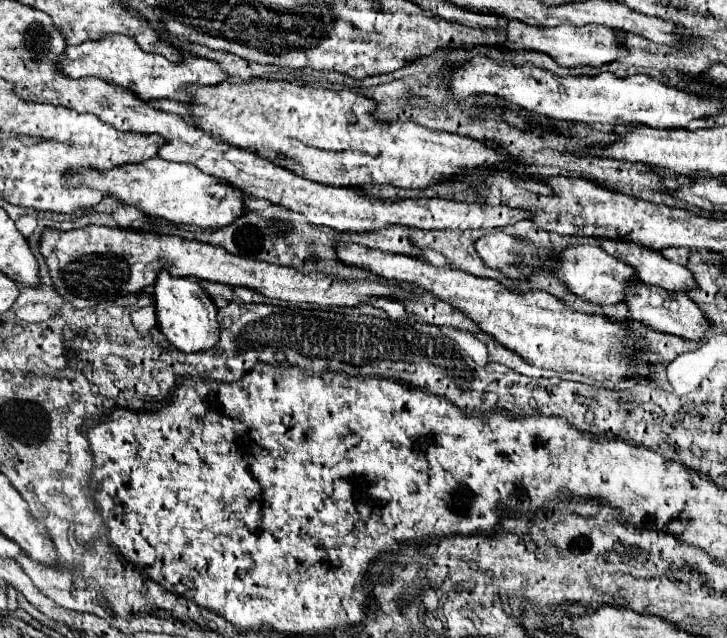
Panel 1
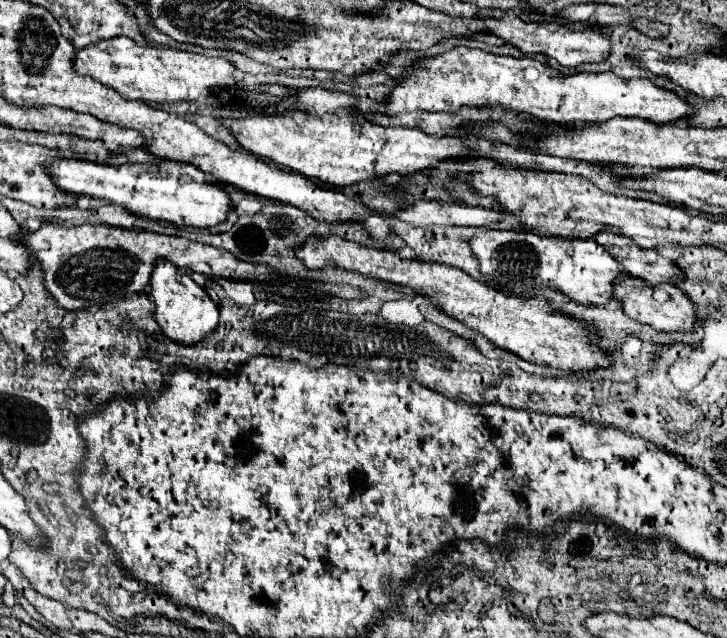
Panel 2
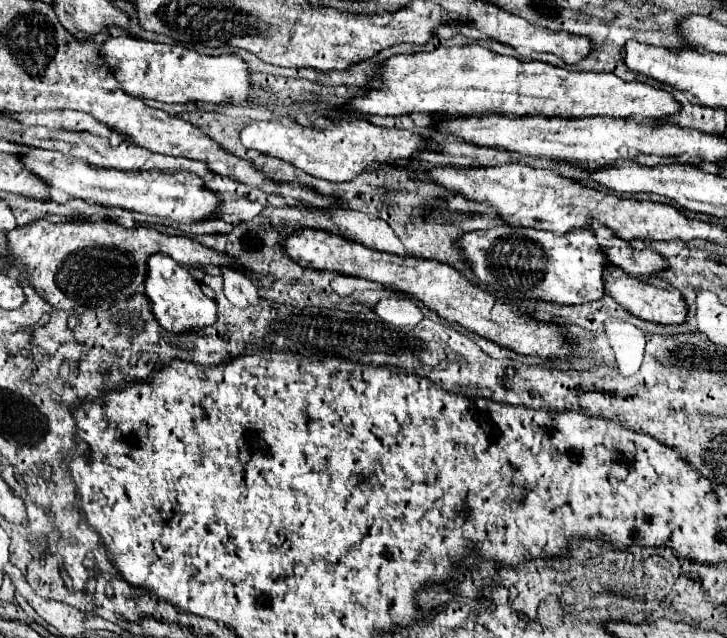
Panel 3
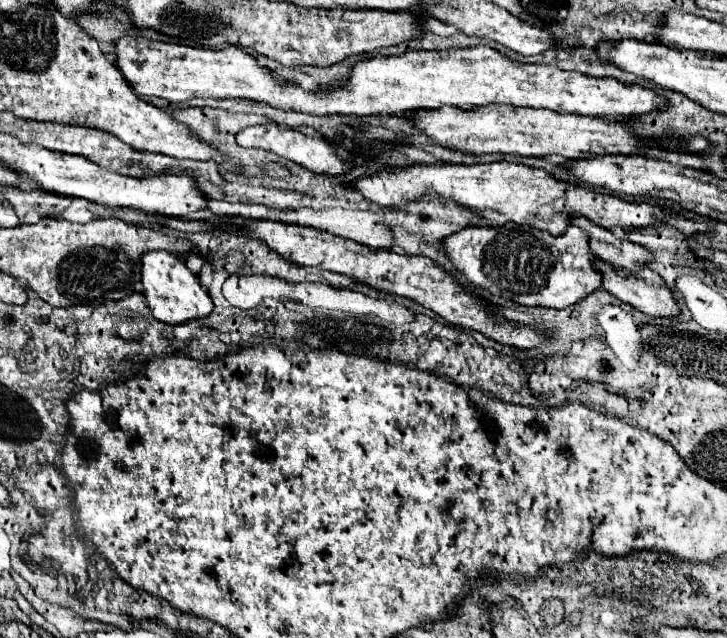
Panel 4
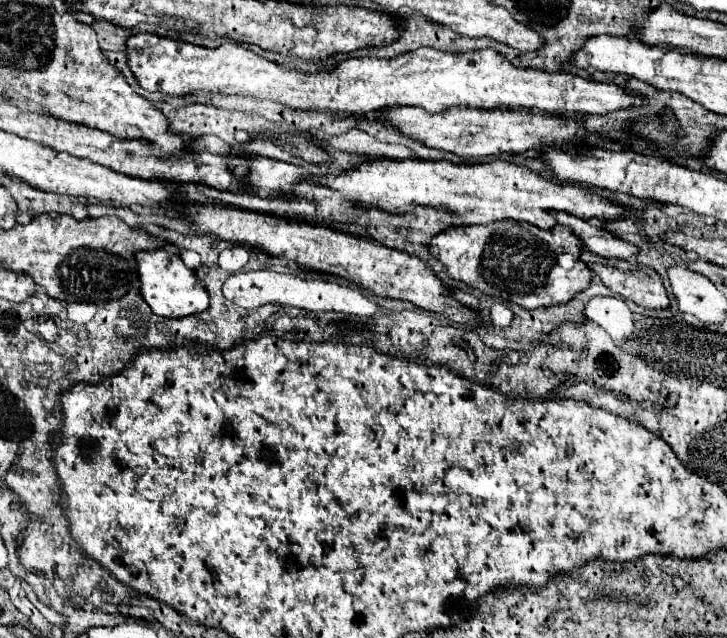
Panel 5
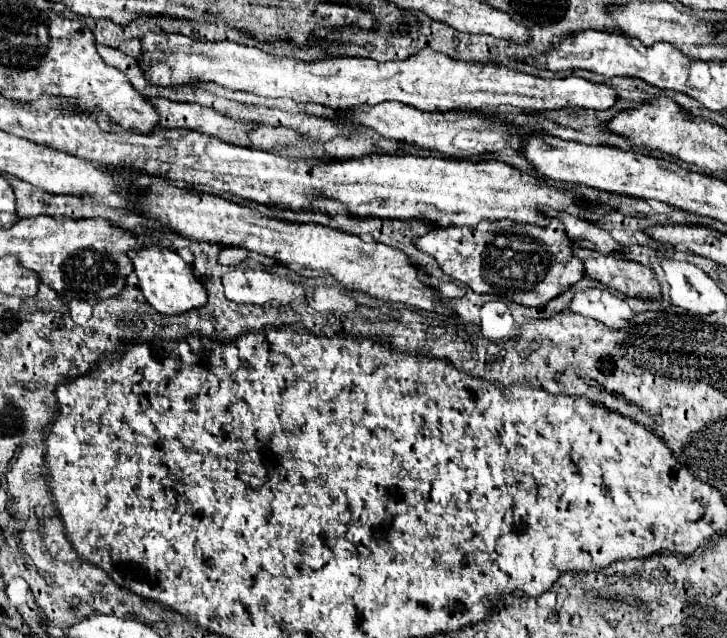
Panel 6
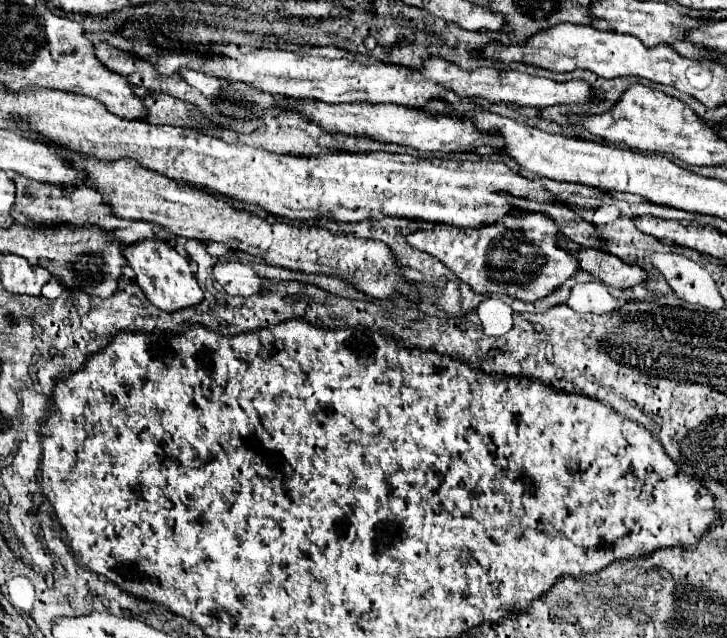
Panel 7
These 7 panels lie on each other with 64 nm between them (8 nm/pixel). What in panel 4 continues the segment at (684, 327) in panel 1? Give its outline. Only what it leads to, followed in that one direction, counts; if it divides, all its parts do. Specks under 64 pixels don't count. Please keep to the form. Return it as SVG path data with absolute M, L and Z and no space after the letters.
M612 270L610 276L604 276L606 284L604 290L608 290L612 296L616 296L620 302L632 304L640 312L648 316L676 316L678 306L672 298L672 292L668 286L654 286L652 282L646 282L634 274L618 274Z

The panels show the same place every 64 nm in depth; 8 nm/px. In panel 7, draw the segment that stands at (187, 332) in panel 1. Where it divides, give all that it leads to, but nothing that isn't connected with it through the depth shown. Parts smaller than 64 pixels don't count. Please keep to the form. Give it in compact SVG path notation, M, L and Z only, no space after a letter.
M148 238L136 244L130 244L124 248L124 258L128 260L128 264L132 266L134 274L136 274L136 282L140 284L140 288L144 290L146 298L158 306L160 310L166 312L176 312L180 308L188 308L188 306L196 306L204 300L204 292L200 290L188 258L180 256L166 240L160 238Z

